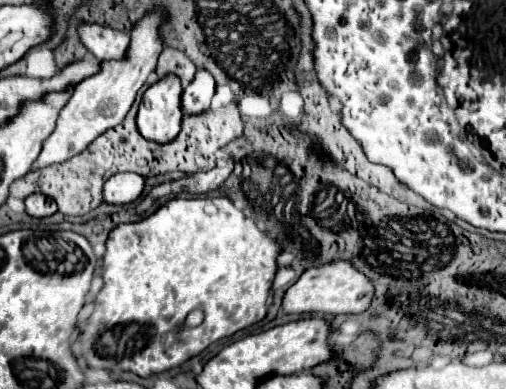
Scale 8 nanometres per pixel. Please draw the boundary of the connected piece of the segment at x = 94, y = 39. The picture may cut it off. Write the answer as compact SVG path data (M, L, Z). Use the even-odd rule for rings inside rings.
M98 24L80 26L80 40L98 60L122 60L130 46L130 36Z

